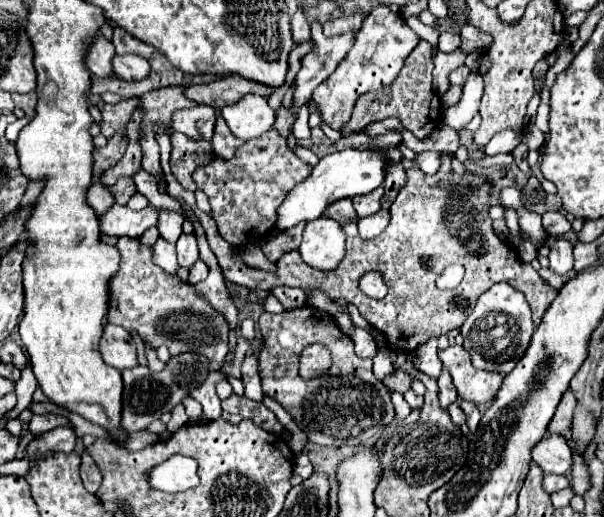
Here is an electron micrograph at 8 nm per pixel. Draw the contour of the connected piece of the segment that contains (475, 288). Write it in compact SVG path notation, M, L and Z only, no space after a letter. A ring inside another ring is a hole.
M442 154L442 166L434 176L428 176L422 170L408 170L408 184L398 192L390 208L392 218L388 228L370 240L362 240L360 236L346 238L346 256L340 266L330 272L308 268L302 262L298 250L286 252L276 262L276 274L250 268L242 262L240 254L236 254L234 248L228 246L220 234L216 234L216 224L212 218L208 218L208 214L196 208L196 216L206 230L206 238L218 258L218 264L222 266L226 282L250 290L272 290L278 284L296 286L304 292L318 288L330 298L354 304L360 316L386 336L390 348L412 352L416 346L428 342L430 338L442 336L452 328L460 328L468 314L474 310L476 300L498 282L506 282L526 296L532 308L532 322L538 326L558 292L538 276L532 264L522 262L518 252L498 240L494 234L492 220L488 216L490 186L482 178L474 178L474 174L458 176L450 162L452 160ZM450 262L464 264L466 274L456 290L444 292L436 288L436 278ZM372 270L380 272L384 278L388 288L384 300L368 298L358 288L358 280Z

